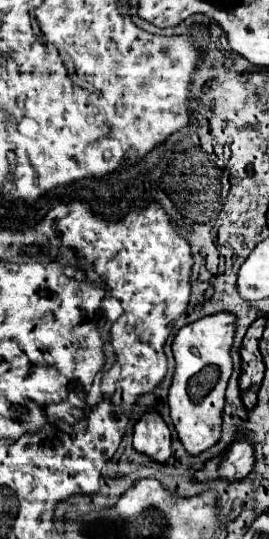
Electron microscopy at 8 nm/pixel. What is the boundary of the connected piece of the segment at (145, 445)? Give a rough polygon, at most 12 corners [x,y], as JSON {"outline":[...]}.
{"outline":[[159,413],[135,425],[133,449],[165,465],[171,433]]}

